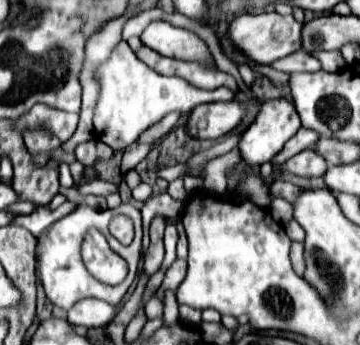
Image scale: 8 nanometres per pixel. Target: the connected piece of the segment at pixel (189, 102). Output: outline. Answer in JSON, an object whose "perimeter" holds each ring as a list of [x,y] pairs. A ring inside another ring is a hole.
{"perimeter":[[[124,40],[114,48],[110,60],[98,68],[98,80],[102,92],[94,110],[94,132],[112,150],[124,150],[146,128],[150,128],[152,124],[156,124],[158,120],[162,120],[166,114],[174,110],[188,114],[198,104],[226,102],[234,98],[234,94],[224,86],[216,90],[200,90],[182,78],[156,74],[142,60],[138,60],[138,56]]]}

